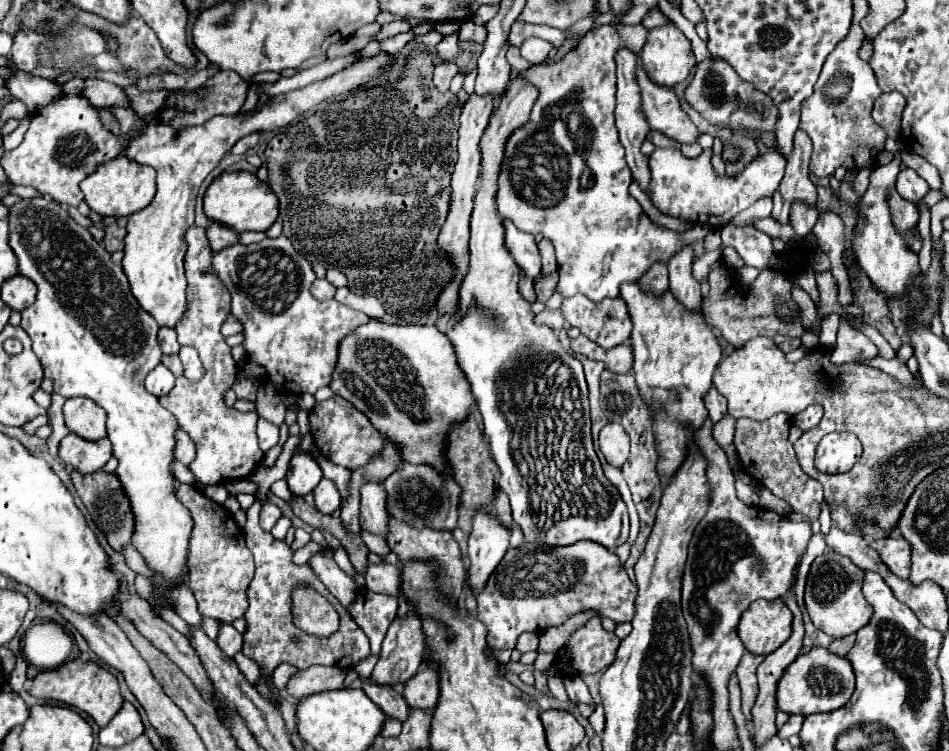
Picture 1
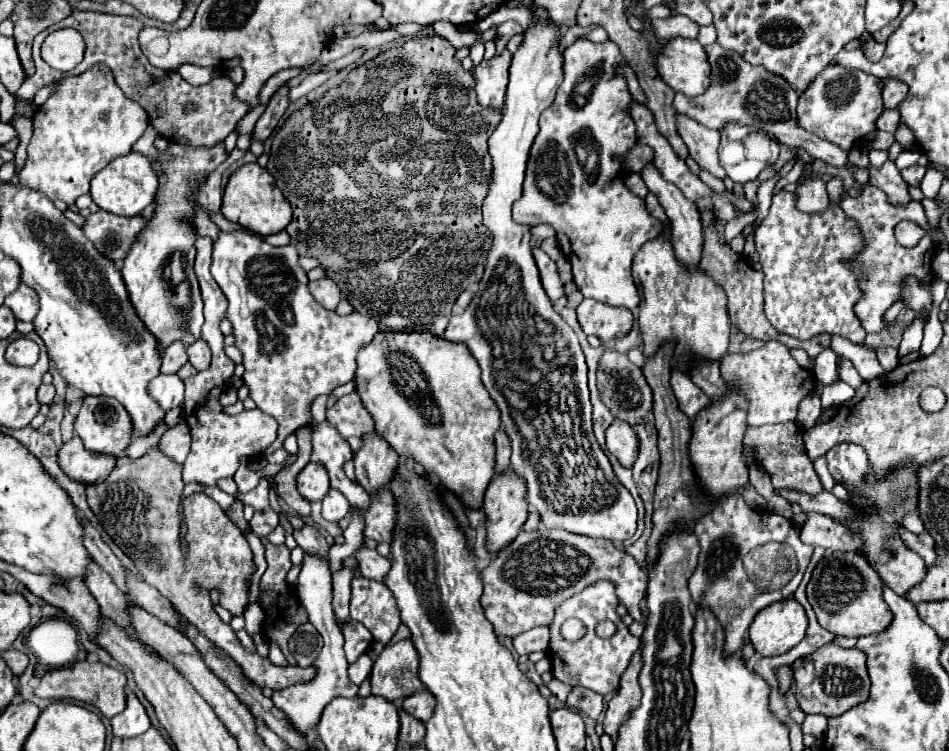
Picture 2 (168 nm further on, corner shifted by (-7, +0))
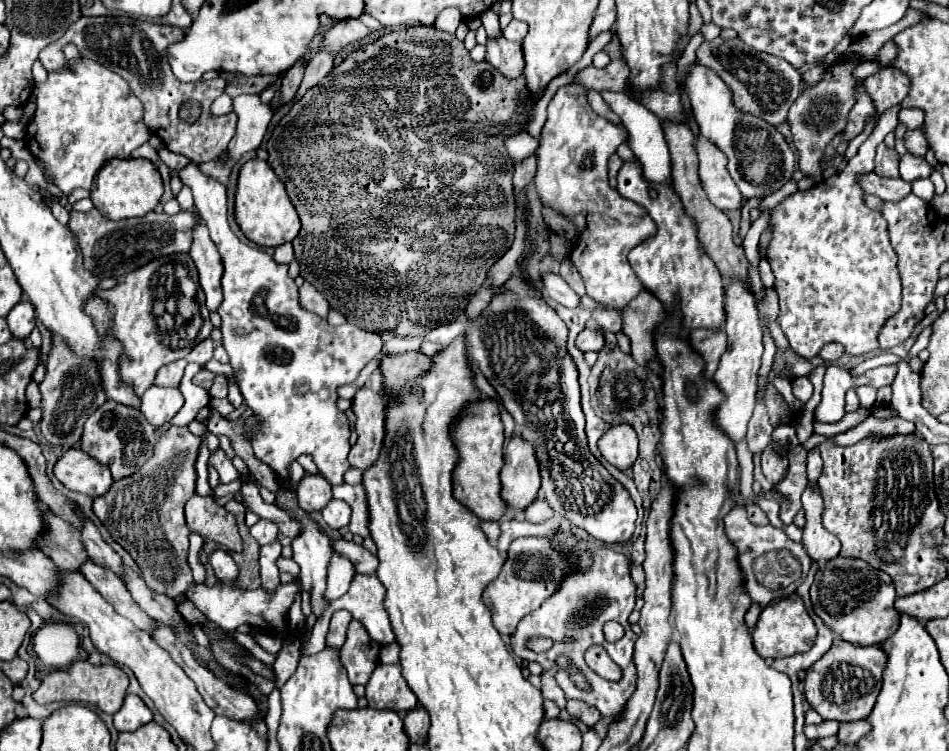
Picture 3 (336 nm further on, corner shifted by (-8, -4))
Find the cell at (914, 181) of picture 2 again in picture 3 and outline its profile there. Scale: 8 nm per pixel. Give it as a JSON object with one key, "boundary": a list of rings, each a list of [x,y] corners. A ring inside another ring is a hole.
{"boundary":[[[905,154],[899,162],[899,172],[901,178],[905,182],[915,182],[919,178],[929,178],[931,174],[931,166],[925,162],[925,158],[913,156],[913,154]]]}

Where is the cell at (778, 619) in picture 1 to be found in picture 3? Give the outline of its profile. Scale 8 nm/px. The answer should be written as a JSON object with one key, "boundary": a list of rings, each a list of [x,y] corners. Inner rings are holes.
{"boundary":[[[793,594],[781,600],[773,600],[763,608],[759,622],[753,630],[753,646],[761,658],[775,660],[775,658],[785,658],[809,650],[813,646],[815,636],[817,636],[817,628],[803,606],[803,600],[797,594]]]}

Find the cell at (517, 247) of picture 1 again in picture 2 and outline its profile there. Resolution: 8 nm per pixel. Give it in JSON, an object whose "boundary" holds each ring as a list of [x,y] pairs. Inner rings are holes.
{"boundary":[[[534,248],[534,258],[536,258],[536,266],[540,270],[540,278],[542,278],[542,286],[546,290],[546,294],[550,296],[550,300],[558,300],[564,296],[564,284],[558,276],[556,264],[548,258],[548,254],[542,248]]]}

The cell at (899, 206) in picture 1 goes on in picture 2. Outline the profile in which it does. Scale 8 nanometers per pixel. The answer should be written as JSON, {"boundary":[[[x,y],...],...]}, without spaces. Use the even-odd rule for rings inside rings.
{"boundary":[[[886,160],[882,164],[882,168],[874,168],[874,166],[870,168],[870,184],[884,190],[892,204],[908,204],[910,202],[908,184],[904,184],[900,170],[896,168],[896,164],[892,160]]]}

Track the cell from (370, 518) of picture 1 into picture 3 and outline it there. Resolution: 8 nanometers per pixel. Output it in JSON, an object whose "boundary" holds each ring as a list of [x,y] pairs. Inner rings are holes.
{"boundary":[[[361,388],[353,398],[353,412],[357,416],[357,442],[349,452],[349,464],[359,470],[369,470],[383,448],[385,440],[385,394]]]}

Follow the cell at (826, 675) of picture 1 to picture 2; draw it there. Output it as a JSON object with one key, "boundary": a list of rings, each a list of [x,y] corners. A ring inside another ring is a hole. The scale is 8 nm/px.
{"boundary":[[[826,644],[818,648],[804,664],[794,670],[796,698],[806,714],[824,714],[828,718],[840,716],[846,710],[862,704],[870,694],[870,680],[866,670],[866,656],[858,648],[842,648],[838,644]]]}

